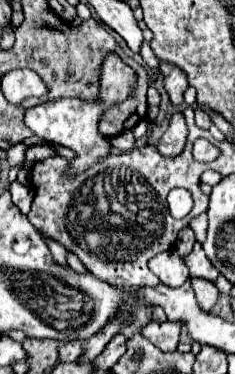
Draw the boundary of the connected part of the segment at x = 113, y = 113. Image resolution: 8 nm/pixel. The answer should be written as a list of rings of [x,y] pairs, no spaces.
[[[136,59],[130,65],[136,73],[138,73],[138,87],[134,97],[130,97],[124,105],[112,107],[108,109],[108,113],[104,113],[102,121],[100,121],[100,133],[106,137],[114,137],[118,133],[122,133],[124,129],[132,129],[136,123],[140,123],[142,119],[146,119],[148,113],[148,101],[146,101],[146,89],[148,89],[148,71],[144,69],[144,65],[140,65]]]

